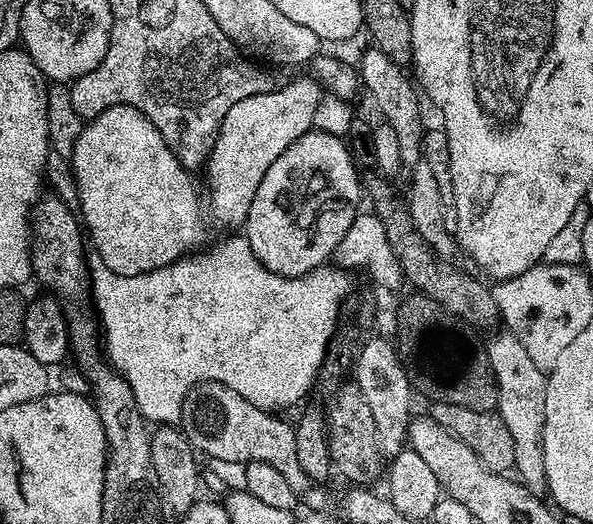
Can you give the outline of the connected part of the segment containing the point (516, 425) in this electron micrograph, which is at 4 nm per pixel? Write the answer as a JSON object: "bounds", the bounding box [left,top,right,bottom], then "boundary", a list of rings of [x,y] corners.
{"bounds":[487,334,547,497],"boundary":[[[502,334],[487,343],[487,356],[495,374],[499,394],[497,414],[505,421],[505,429],[509,429],[509,434],[513,437],[514,470],[519,471],[518,478],[524,487],[528,487],[535,495],[543,497],[547,495],[543,456],[547,375],[541,369],[537,369],[537,365],[533,365],[529,353],[525,353],[525,345],[521,345],[521,341],[517,341],[515,335]]]}

